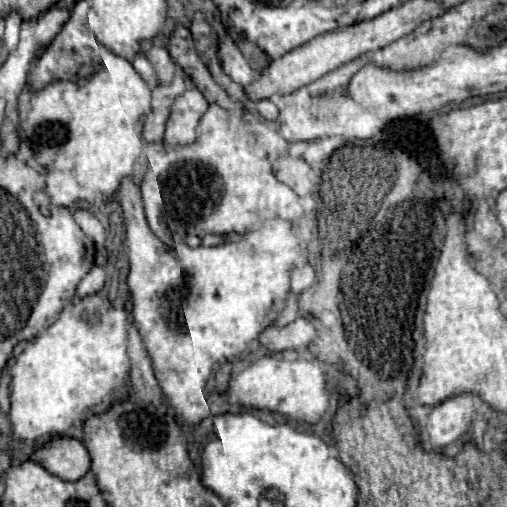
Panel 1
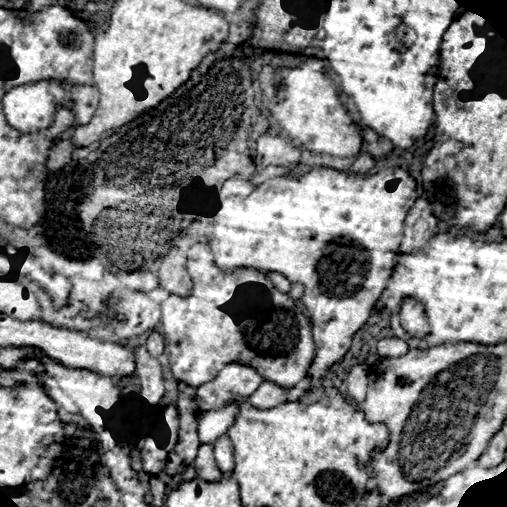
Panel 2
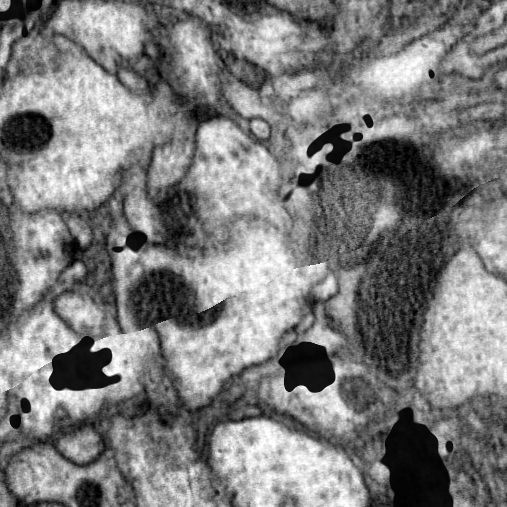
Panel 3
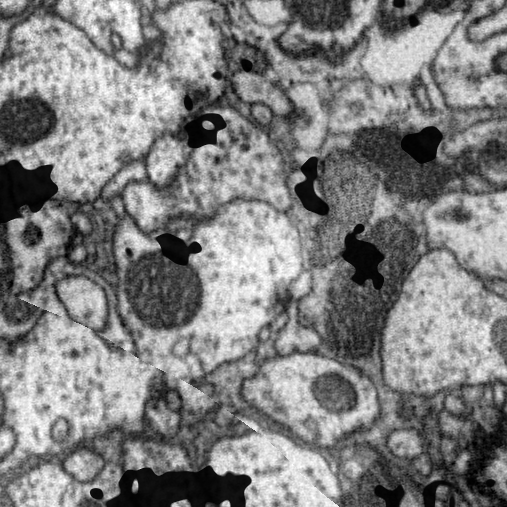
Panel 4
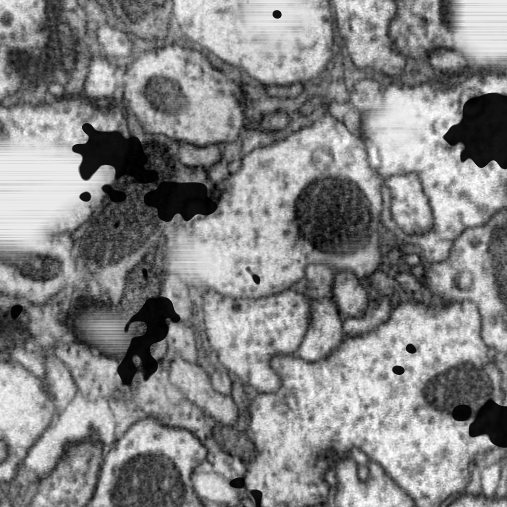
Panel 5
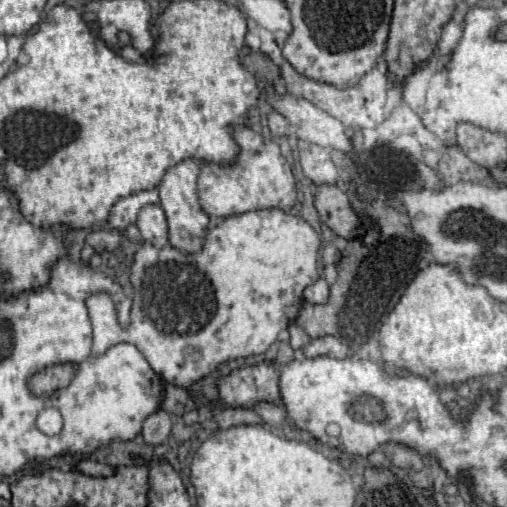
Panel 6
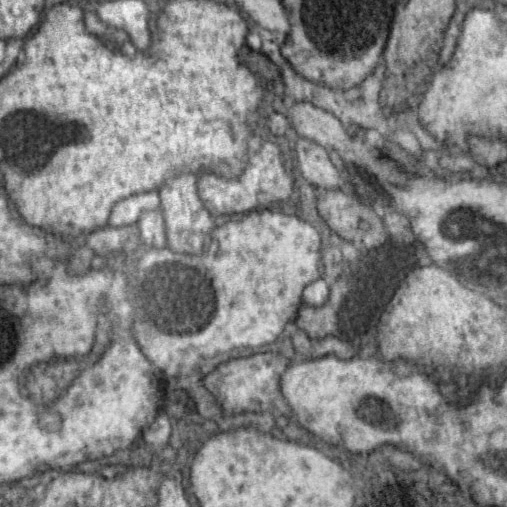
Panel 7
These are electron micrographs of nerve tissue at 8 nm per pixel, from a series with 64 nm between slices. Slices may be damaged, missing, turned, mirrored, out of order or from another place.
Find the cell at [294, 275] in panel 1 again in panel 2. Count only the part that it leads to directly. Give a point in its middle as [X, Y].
[232, 185]

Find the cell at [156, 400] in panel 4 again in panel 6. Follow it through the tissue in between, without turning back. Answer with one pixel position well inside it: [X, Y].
[156, 429]

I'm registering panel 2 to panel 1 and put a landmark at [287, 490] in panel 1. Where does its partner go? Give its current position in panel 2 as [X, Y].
[382, 37]

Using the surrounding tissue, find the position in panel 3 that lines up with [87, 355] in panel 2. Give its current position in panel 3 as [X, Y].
[304, 77]

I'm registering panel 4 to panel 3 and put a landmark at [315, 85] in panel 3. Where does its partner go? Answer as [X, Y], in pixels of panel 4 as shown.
[316, 70]

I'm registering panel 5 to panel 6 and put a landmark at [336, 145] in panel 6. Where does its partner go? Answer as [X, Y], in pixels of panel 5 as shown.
[163, 355]

